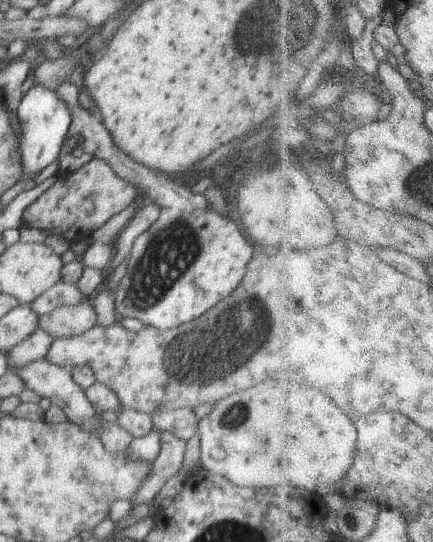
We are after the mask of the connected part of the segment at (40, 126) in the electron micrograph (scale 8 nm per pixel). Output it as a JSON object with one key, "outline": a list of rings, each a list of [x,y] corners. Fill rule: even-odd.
{"outline":[[[35,84],[20,100],[17,110],[17,118],[21,124],[21,138],[18,139],[18,155],[22,165],[20,180],[31,180],[58,159],[63,139],[68,134],[71,115],[66,102],[56,94],[56,88],[49,90]]]}

